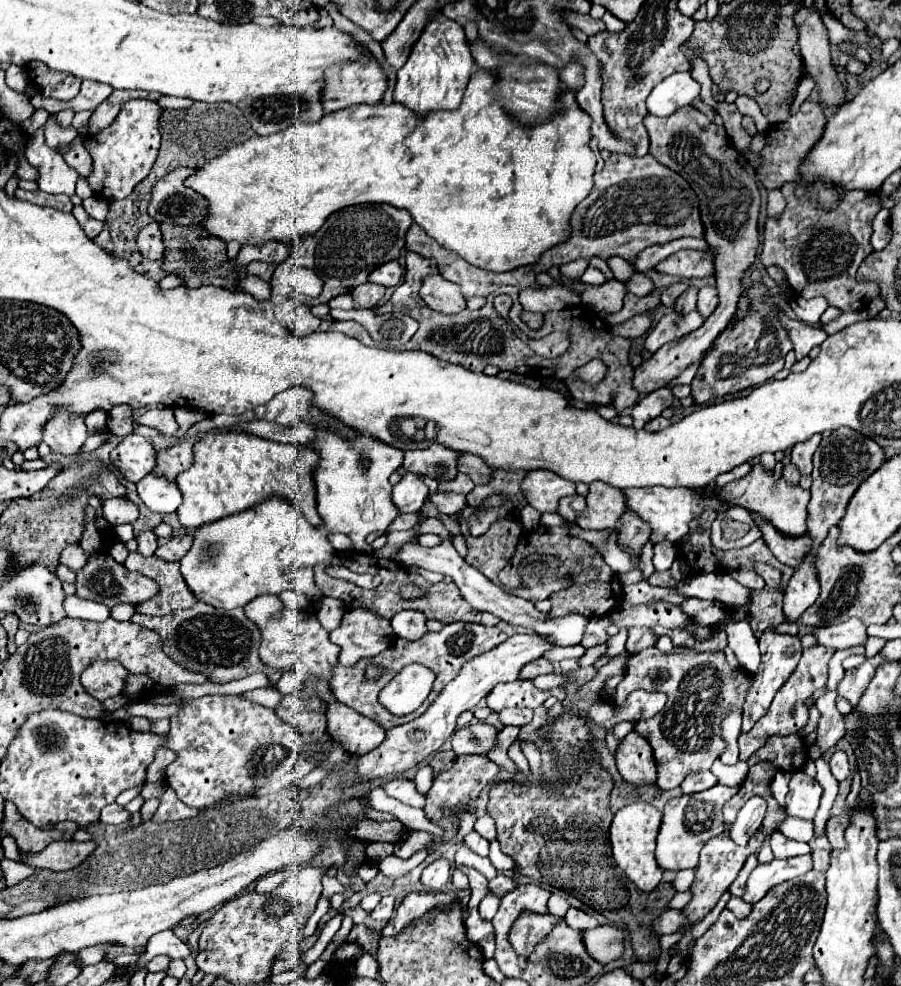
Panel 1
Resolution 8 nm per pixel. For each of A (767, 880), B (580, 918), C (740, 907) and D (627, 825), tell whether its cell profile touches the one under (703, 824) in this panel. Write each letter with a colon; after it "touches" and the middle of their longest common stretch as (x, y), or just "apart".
A: apart
B: apart
C: apart
D: touches (656, 842)

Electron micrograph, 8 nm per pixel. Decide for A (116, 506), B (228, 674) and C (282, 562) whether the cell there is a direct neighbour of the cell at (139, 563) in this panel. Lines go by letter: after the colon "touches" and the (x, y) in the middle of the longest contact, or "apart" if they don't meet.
A: apart
B: touches (168, 613)
C: touches (187, 583)

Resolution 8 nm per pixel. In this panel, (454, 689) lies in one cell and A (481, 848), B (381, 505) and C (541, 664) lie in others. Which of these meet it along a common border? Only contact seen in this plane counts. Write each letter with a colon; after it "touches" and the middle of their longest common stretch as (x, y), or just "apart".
A: apart
B: apart
C: touches (529, 662)

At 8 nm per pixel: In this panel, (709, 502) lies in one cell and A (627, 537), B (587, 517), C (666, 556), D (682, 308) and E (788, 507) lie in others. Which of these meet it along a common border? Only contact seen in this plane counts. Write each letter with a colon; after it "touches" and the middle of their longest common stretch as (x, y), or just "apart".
A: touches (643, 520)
B: touches (625, 498)
C: touches (664, 540)
D: apart
E: touches (712, 494)

